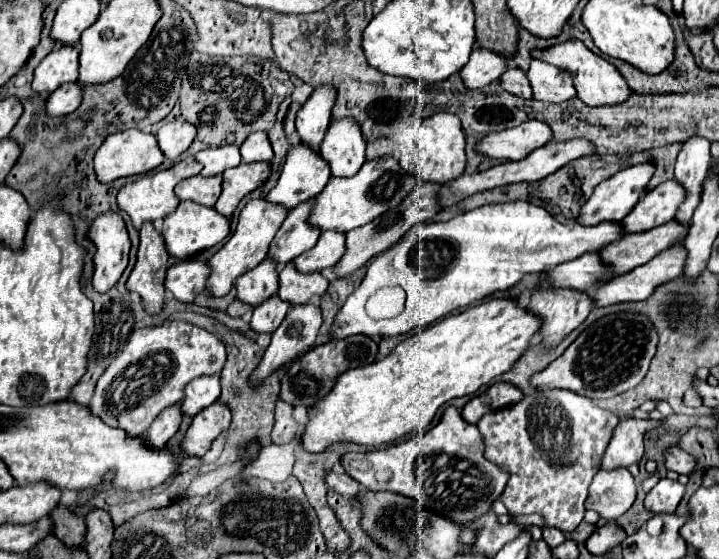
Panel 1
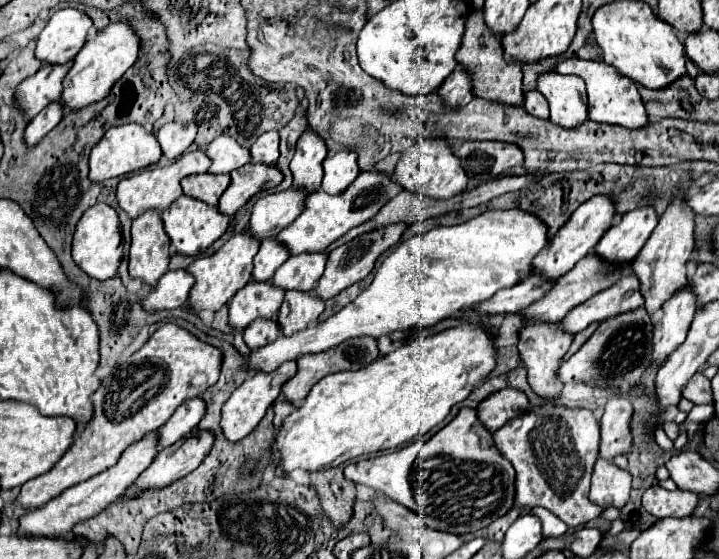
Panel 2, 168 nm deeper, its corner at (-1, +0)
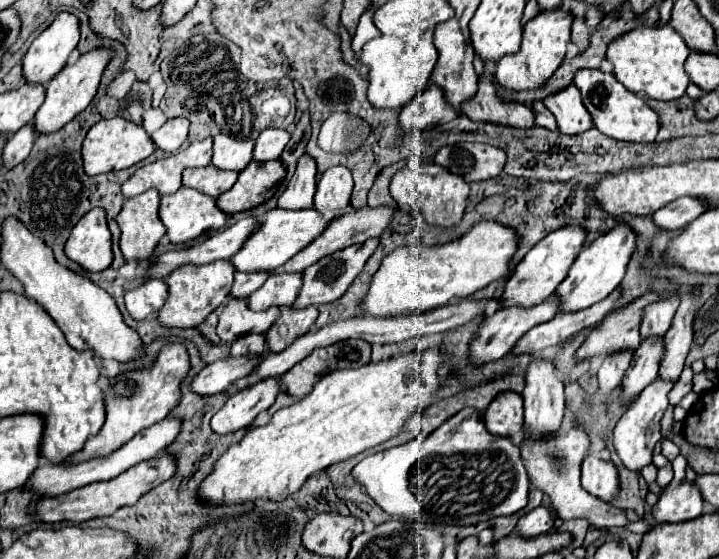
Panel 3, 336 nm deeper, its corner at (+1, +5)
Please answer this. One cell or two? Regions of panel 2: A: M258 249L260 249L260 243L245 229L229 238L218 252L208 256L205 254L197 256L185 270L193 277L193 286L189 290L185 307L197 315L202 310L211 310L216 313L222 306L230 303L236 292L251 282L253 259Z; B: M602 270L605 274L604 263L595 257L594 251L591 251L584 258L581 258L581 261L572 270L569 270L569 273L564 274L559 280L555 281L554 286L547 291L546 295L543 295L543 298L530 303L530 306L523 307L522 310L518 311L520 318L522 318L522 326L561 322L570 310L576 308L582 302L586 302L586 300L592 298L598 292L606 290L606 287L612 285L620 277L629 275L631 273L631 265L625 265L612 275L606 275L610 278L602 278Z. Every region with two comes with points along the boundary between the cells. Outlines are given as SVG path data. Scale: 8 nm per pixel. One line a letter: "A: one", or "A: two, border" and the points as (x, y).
A: one
B: one

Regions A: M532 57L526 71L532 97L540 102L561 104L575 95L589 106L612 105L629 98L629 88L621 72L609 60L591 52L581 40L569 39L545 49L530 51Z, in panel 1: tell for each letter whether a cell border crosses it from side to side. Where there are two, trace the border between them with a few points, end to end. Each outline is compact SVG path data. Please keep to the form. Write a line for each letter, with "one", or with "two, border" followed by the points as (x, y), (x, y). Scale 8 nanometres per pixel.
A: two, border (532, 59), (537, 58), (564, 69), (572, 80), (576, 94)

